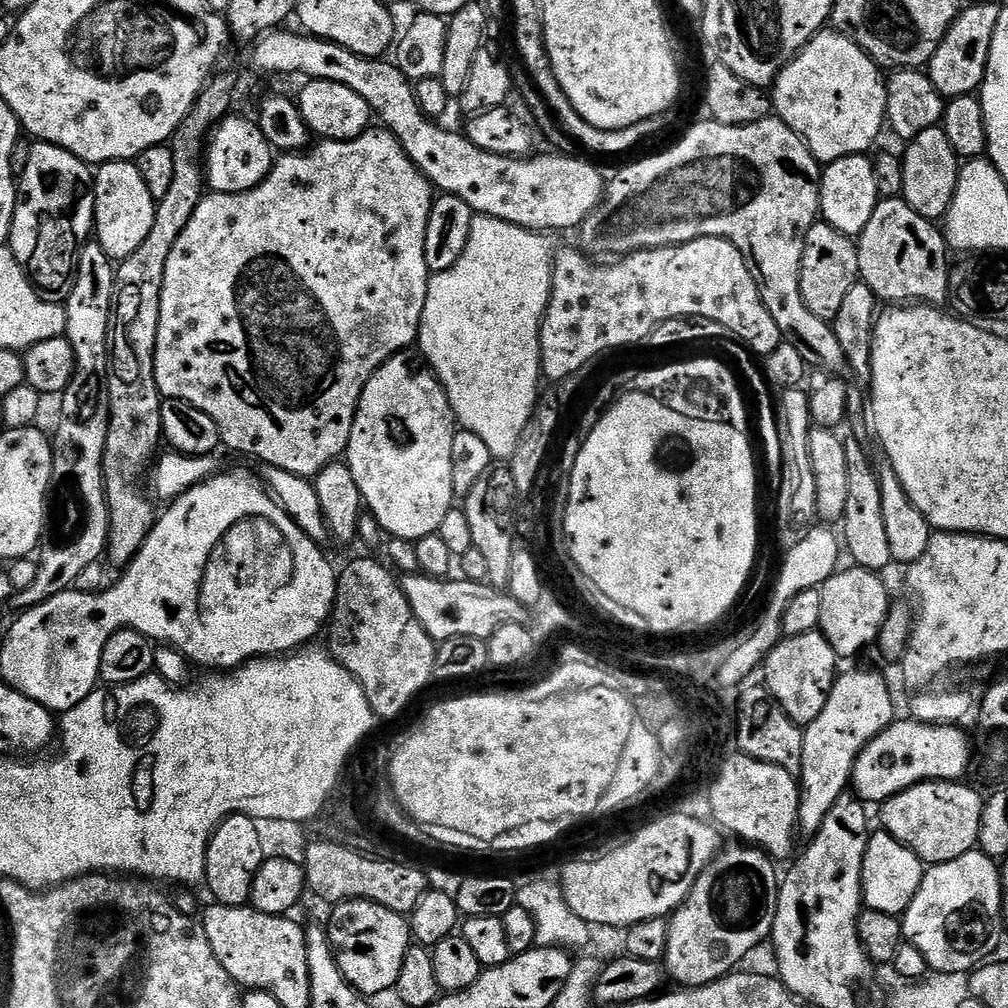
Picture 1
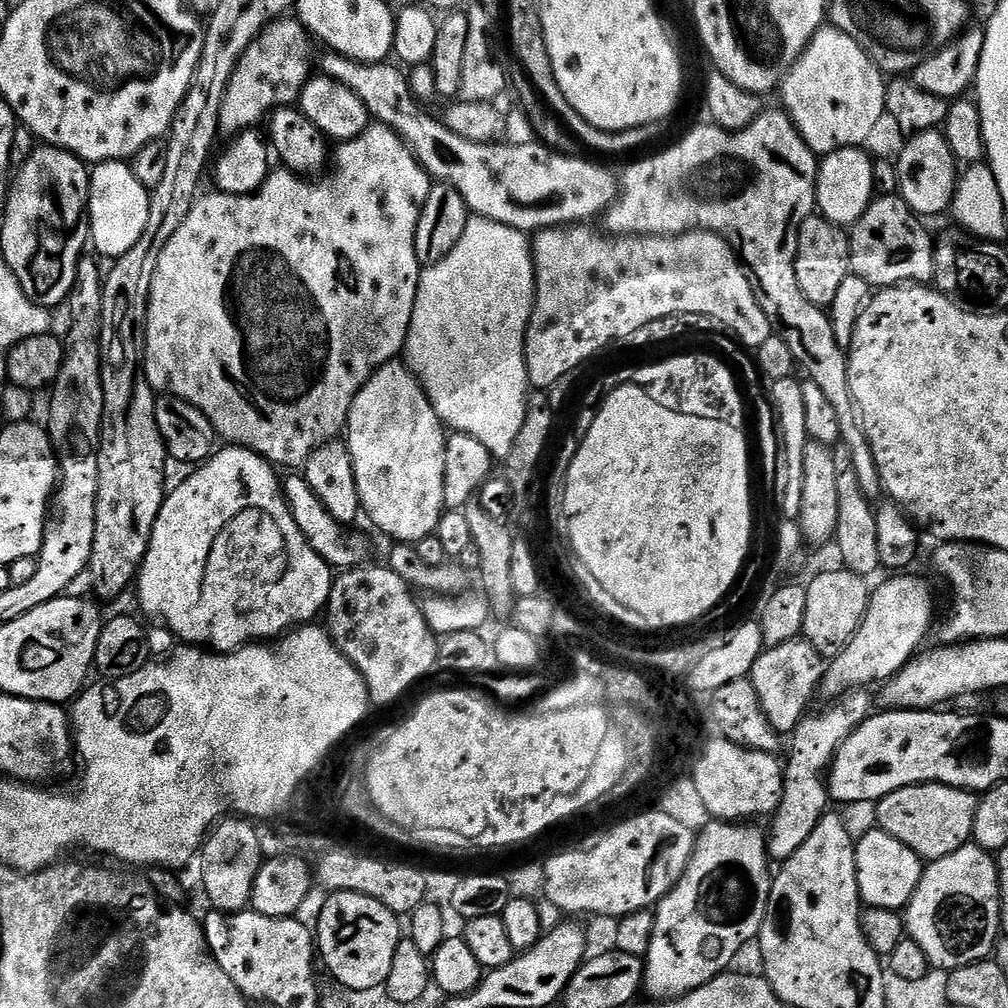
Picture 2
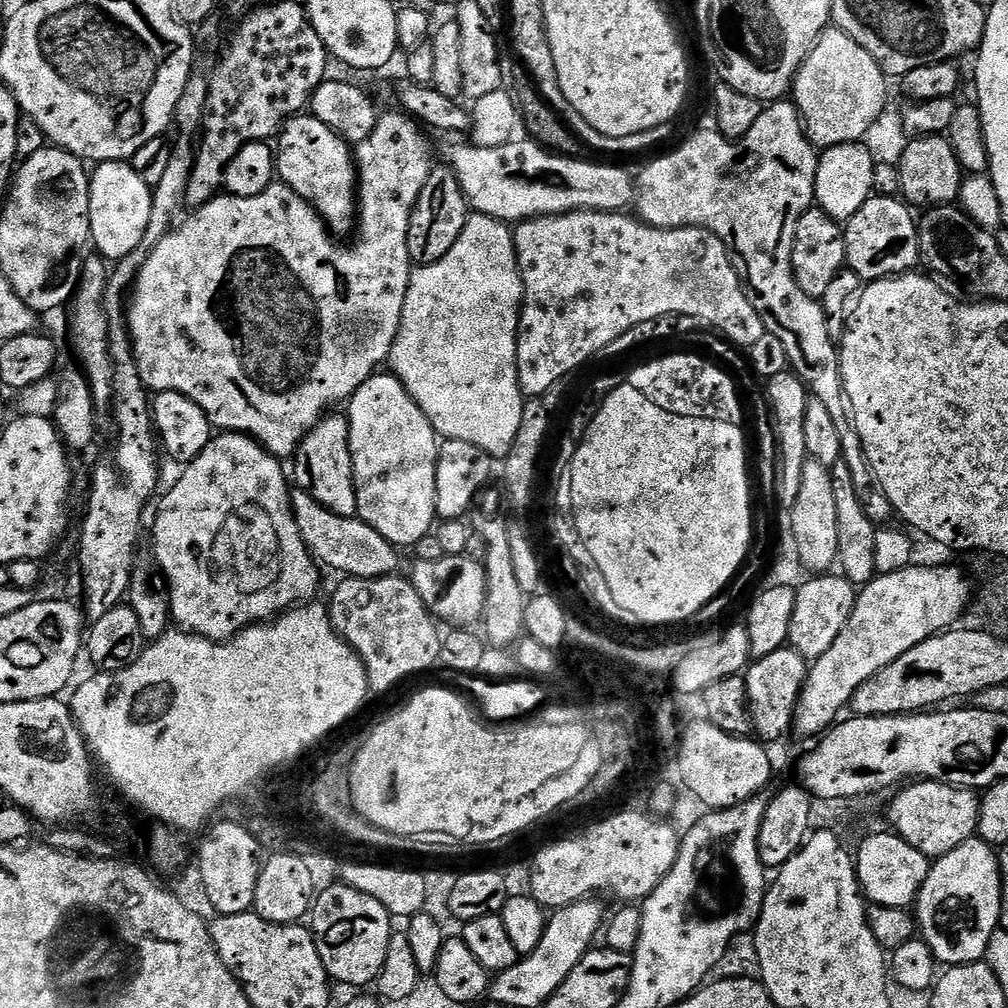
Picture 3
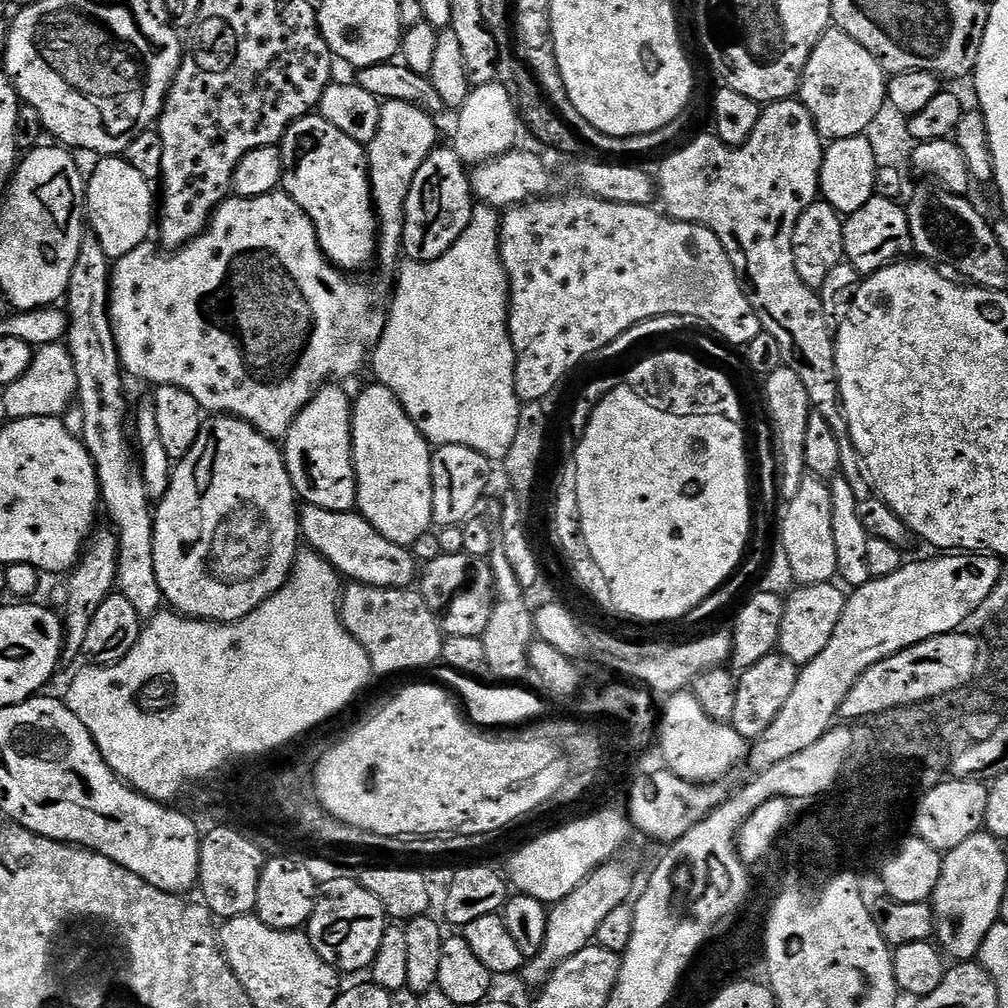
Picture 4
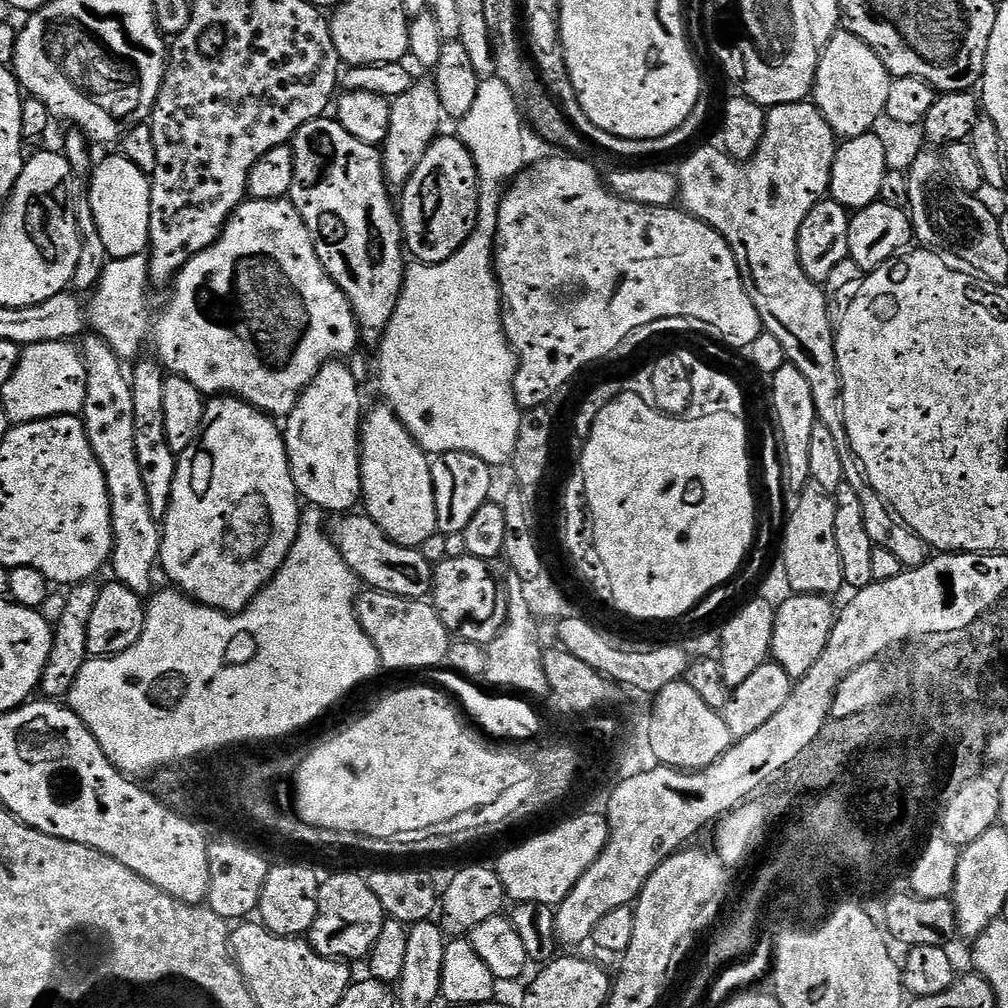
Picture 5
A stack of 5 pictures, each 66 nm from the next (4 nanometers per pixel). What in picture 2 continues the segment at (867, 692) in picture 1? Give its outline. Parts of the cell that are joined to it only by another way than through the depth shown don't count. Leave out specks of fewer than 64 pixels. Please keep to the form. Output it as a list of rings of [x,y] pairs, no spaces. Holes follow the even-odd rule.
[[[853,690],[845,692],[829,706],[825,712],[809,714],[801,720],[800,724],[790,733],[792,749],[788,752],[788,764],[784,768],[784,793],[780,805],[771,819],[772,833],[766,836],[766,851],[773,861],[783,862],[790,859],[793,854],[810,838],[818,822],[829,811],[830,797],[826,777],[828,769],[832,767],[832,760],[836,752],[854,734],[854,730],[868,717],[873,715],[872,700],[867,691]]]

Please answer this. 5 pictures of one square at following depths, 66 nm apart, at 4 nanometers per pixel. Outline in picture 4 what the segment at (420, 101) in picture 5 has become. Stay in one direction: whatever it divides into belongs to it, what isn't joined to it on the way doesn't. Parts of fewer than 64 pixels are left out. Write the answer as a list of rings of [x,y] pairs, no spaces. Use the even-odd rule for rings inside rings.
[[[385,100],[380,106],[380,129],[378,134],[367,145],[368,167],[372,178],[372,203],[376,206],[378,217],[378,260],[379,263],[392,264],[402,252],[401,245],[404,242],[404,207],[406,198],[410,194],[410,186],[422,166],[434,149],[438,147],[436,140],[436,124],[433,113],[418,104],[410,102],[398,102],[397,100]]]

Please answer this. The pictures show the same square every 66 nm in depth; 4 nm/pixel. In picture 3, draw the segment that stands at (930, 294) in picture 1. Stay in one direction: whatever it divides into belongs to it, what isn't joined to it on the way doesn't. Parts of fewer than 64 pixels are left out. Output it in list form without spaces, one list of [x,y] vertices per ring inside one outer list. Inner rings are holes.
[[[871,195],[858,210],[843,225],[844,245],[846,246],[846,264],[851,271],[860,275],[861,281],[871,282],[881,280],[887,276],[902,276],[917,267],[922,249],[920,246],[920,230],[917,217],[912,217],[913,209],[903,199],[894,196]]]

